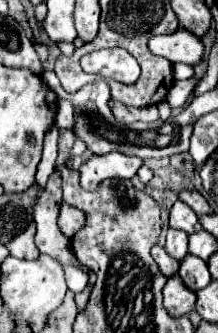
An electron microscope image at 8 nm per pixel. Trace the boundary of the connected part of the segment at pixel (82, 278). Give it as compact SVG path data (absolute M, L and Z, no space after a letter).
M62 265L64 269L64 275L66 275L66 283L68 283L68 289L74 291L74 293L80 293L86 283L88 283L88 275L72 265Z

